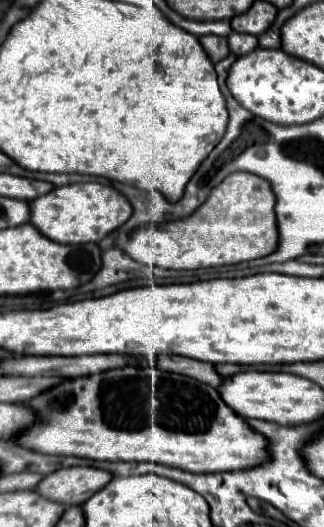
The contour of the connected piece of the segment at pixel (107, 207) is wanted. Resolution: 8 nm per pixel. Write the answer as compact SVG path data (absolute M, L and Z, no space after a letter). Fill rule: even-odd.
M80 182L52 188L48 194L28 204L30 204L30 224L38 228L46 238L60 244L100 242L106 234L122 226L132 214L128 200L116 188L98 182Z

